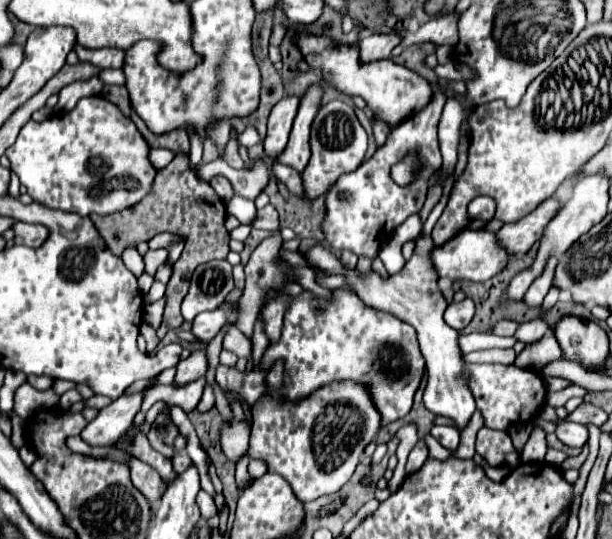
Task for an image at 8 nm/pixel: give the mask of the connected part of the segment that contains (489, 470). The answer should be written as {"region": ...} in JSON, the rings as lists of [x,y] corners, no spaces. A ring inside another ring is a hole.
{"region":[[[477,453],[474,455],[473,459],[477,465],[480,465],[484,469],[487,477],[489,479],[492,479],[492,481],[494,482],[497,483],[502,482],[504,478],[507,476],[507,474],[510,472],[509,469],[491,467],[486,462],[486,460]]]}

